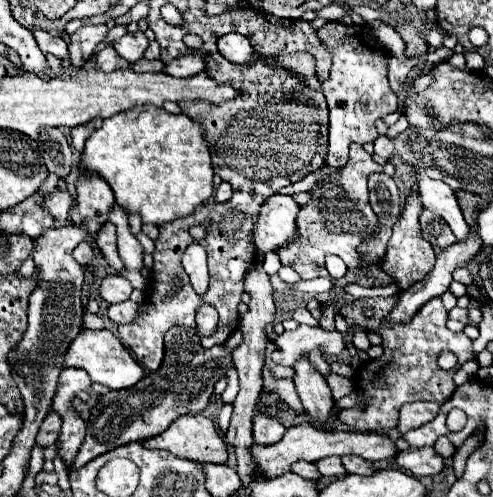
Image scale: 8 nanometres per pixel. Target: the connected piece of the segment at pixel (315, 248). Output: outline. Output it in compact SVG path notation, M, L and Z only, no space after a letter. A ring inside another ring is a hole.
M352 144L348 164L340 168L336 174L324 178L308 192L310 202L302 204L296 216L298 240L294 240L292 244L284 244L284 248L276 250L282 266L290 266L300 274L302 280L310 280L318 276L328 276L328 270L324 266L324 256L336 254L346 262L348 272L344 278L331 280L333 283L331 291L345 290L345 287L352 282L362 287L392 284L392 280L378 266L368 266L368 270L362 270L358 266L356 246L360 246L360 242L368 236L368 232L376 230L376 214L370 208L368 186L366 186L368 176L372 172L384 172L384 168L376 164L360 144Z

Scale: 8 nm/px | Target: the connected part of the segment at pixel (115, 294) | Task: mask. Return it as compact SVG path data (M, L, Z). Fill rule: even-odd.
M110 274L100 282L98 292L102 300L106 300L108 304L116 304L116 302L124 302L130 298L132 286L128 284L128 280L124 280L124 276Z

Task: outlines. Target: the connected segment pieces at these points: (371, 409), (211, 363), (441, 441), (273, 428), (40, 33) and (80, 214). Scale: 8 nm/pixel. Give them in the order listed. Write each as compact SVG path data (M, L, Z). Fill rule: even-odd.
M398 296L390 298L360 298L354 300L346 306L340 308L340 316L350 324L350 326L360 326L368 328L382 338L382 348L384 354L376 360L368 360L356 370L356 388L360 394L360 400L368 406L364 410L360 408L346 408L338 412L338 420L354 430L360 432L380 432L380 430L392 430L398 424L398 414L400 408L406 402L416 402L416 400L432 400L444 404L456 390L452 376L460 370L460 366L468 360L474 360L472 354L472 340L464 336L464 332L452 332L446 328L446 318L448 312L442 306L440 298L432 298L408 324L388 324L388 312L396 306ZM364 306L374 308L372 318L364 318L362 310ZM442 350L450 350L458 356L458 364L452 370L442 370L436 360Z
M172 328L166 334L166 356L156 372L148 372L144 380L126 390L112 390L102 396L98 406L90 412L86 440L74 460L74 468L82 468L96 456L114 450L122 444L148 440L158 436L172 424L178 416L198 414L212 400L212 388L216 380L224 376L224 370L230 364L228 352L242 342L242 332L236 330L226 344L216 348L202 348L198 334L192 328Z
M440 436L440 438L436 440L434 448L436 448L436 452L438 452L442 458L452 458L452 454L454 454L454 446L452 446L452 442L450 442L446 436Z
M256 414L254 418L254 442L260 446L268 446L268 444L276 444L282 436L284 436L284 426L264 414Z
M32 30L32 34L34 34L34 38L36 38L36 42L38 42L38 46L40 46L40 50L42 50L44 54L48 52L48 54L58 56L58 58L62 60L62 64L64 64L68 70L74 70L72 64L70 64L70 60L68 60L68 56L66 56L68 46L66 46L66 42L64 42L62 38L48 36L44 30Z
M80 174L76 182L76 204L72 206L72 222L78 226L86 226L90 236L102 228L108 220L108 210L114 204L114 192L110 190L100 176L84 176Z

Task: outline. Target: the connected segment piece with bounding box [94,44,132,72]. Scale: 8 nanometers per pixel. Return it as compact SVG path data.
M110 44L104 46L104 48L98 52L98 56L94 54L94 60L96 60L96 64L100 66L102 72L112 72L112 70L118 70L118 68L130 68L130 66L132 66L130 62L122 60Z

